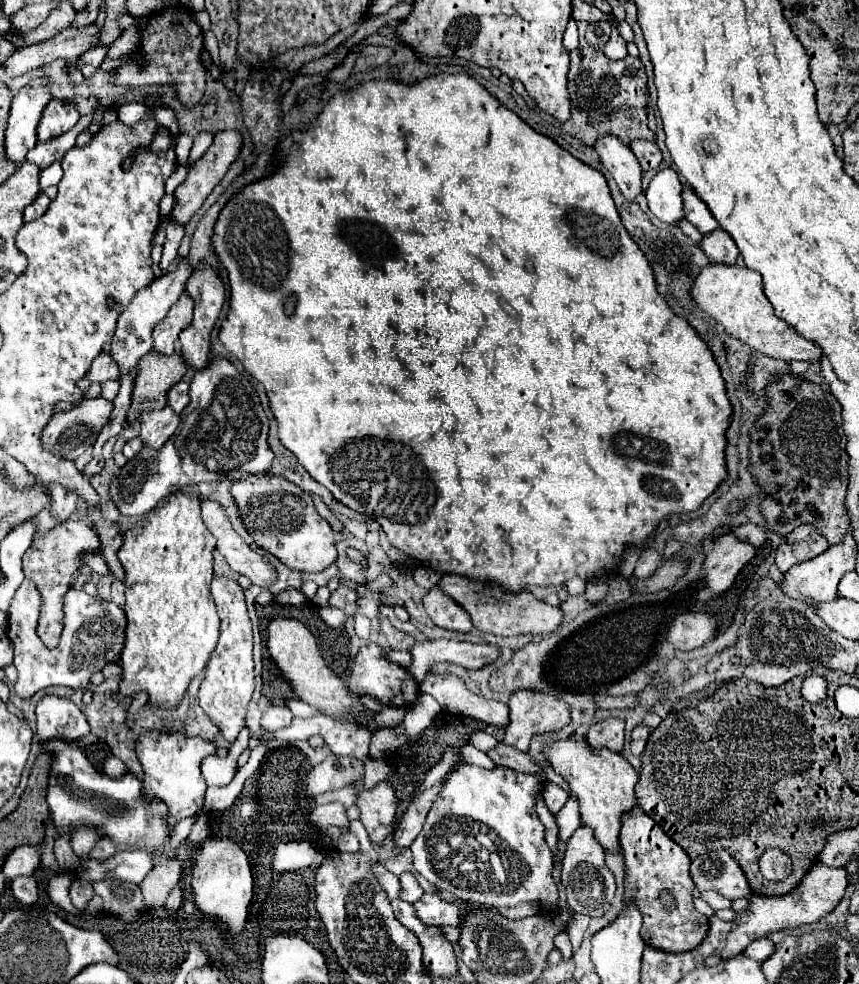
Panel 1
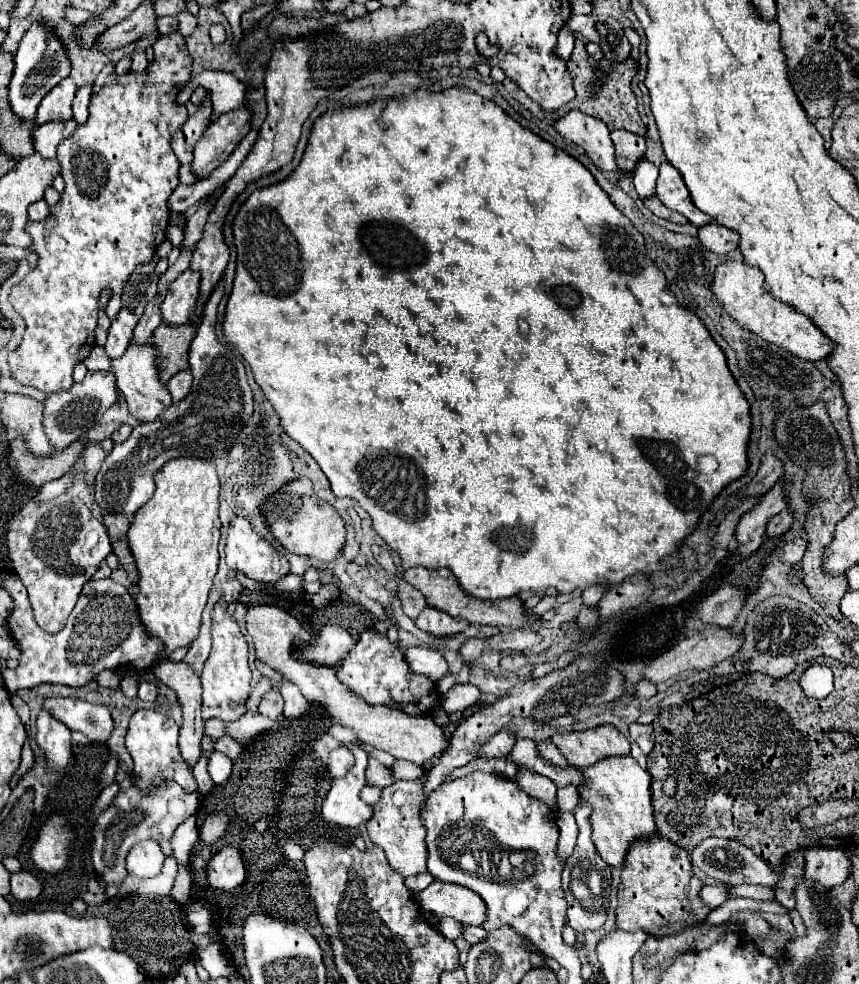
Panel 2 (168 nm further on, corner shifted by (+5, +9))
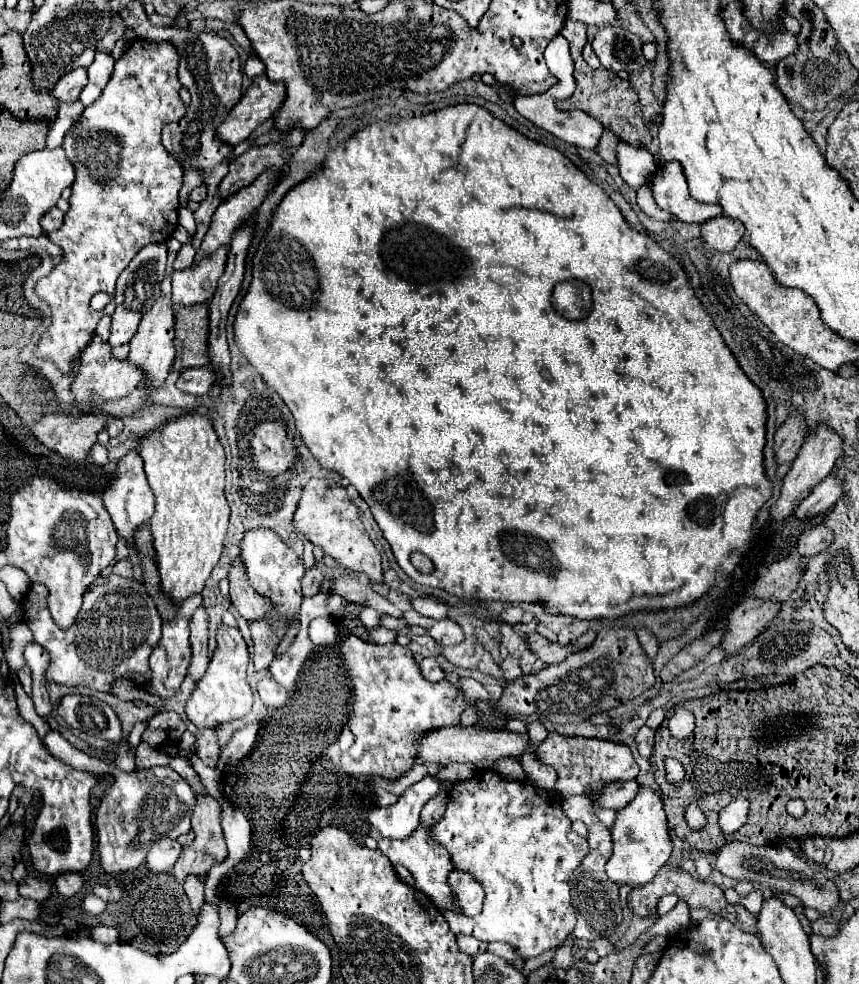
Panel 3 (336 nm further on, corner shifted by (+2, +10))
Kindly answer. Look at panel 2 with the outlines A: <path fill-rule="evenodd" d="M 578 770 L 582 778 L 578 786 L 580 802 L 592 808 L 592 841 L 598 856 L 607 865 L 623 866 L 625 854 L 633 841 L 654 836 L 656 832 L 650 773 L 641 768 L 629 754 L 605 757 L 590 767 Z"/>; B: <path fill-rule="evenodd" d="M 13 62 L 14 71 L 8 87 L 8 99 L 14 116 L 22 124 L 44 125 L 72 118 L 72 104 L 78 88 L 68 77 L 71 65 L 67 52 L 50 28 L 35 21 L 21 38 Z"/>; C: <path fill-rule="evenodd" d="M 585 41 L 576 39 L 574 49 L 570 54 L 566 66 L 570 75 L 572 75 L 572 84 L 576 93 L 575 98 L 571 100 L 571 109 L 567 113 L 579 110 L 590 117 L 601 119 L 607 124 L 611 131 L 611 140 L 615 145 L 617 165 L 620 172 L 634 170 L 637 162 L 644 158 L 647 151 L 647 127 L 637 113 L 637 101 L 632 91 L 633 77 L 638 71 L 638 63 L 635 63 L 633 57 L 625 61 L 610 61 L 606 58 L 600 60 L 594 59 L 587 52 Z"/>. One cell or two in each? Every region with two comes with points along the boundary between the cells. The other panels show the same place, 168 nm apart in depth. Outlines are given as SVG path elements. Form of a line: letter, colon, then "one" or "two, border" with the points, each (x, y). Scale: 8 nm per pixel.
A: one
B: two, border (67, 77), (62, 79), (40, 101), (36, 109), (35, 122)
C: two, border (611, 132), (614, 129), (624, 128), (644, 136)

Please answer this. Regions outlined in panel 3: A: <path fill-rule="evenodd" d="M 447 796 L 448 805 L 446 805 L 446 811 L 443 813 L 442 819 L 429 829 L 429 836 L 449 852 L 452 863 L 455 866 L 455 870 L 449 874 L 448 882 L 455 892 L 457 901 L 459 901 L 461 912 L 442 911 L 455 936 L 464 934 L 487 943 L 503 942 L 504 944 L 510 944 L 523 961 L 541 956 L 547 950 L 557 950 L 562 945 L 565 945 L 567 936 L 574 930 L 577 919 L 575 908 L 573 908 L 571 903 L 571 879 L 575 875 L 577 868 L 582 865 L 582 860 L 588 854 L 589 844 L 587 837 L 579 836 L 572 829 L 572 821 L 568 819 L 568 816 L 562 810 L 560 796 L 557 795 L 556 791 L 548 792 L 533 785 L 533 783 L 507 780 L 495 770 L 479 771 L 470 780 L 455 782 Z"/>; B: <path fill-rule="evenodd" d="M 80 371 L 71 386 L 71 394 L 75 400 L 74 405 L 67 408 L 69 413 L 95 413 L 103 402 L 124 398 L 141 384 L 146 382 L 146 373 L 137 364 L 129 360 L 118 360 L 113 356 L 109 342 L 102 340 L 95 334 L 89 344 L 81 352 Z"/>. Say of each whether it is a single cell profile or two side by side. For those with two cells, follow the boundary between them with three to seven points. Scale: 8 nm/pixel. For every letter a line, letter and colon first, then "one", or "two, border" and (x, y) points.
A: two, border (455, 869), (469, 871), (480, 882), (484, 891), (481, 911), (470, 916), (461, 913)
B: one

